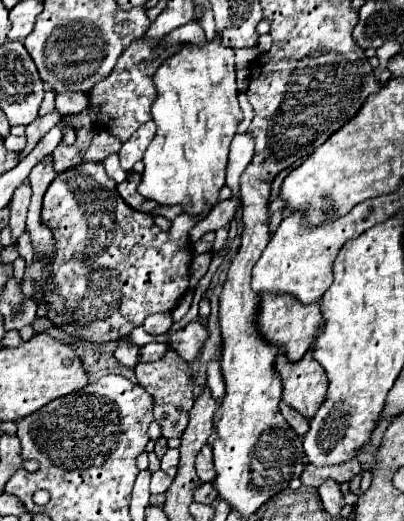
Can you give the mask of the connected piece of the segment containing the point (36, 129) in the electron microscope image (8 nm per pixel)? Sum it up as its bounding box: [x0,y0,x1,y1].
[20,110,60,158]

